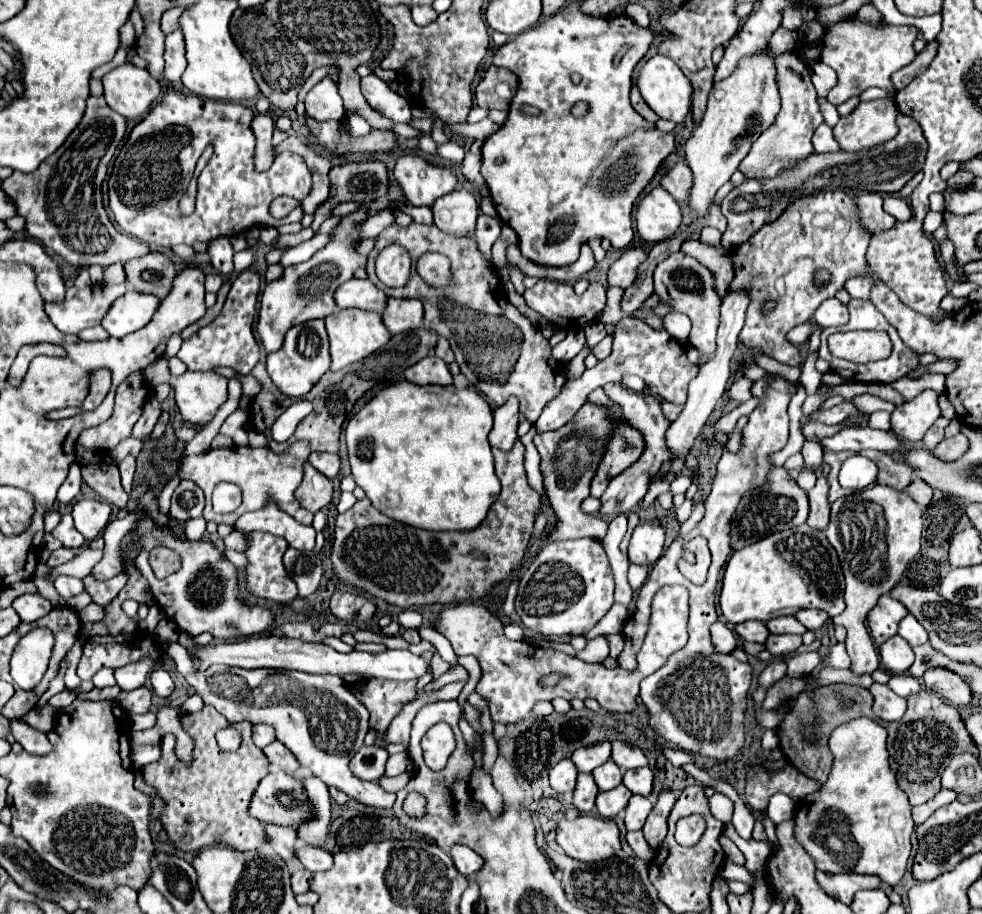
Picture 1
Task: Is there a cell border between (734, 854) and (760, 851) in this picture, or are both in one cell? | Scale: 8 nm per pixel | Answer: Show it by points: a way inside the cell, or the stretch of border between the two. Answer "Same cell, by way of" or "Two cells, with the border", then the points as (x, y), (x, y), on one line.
Two cells, with the border (724, 835), (728, 836), (737, 845), (737, 848), (739, 848), (739, 850), (743, 852), (744, 857), (746, 858), (744, 866)

